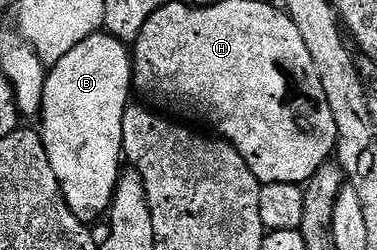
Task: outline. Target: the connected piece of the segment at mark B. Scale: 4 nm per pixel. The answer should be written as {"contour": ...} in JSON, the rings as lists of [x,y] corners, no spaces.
{"contour":[[[105,31],[84,38],[80,46],[68,50],[68,54],[64,54],[64,58],[60,58],[60,62],[56,62],[47,71],[40,113],[40,135],[48,154],[48,162],[52,162],[52,170],[56,170],[56,182],[60,182],[60,190],[72,214],[84,222],[91,222],[97,216],[105,217],[114,200],[114,187],[124,168],[122,127],[124,114],[132,100],[130,92],[132,93],[131,49]]]}

